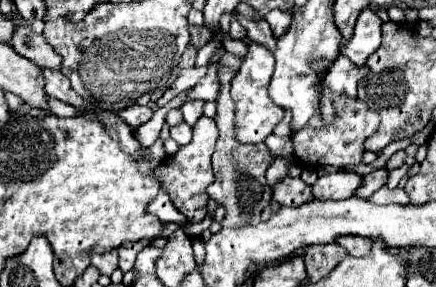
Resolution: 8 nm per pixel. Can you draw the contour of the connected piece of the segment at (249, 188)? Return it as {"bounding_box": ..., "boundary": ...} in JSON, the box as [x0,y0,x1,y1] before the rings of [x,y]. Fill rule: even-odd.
{"bounding_box":[208,52,274,228],"boundary":[[[226,52],[220,60],[224,64],[224,72],[220,72],[222,90],[216,100],[216,104],[218,104],[216,126],[220,130],[220,138],[216,142],[216,152],[212,156],[216,182],[212,186],[208,186],[208,194],[216,204],[226,208],[226,218],[222,220],[222,228],[242,228],[248,224],[258,224],[262,210],[272,200],[272,190],[266,184],[266,170],[274,158],[272,158],[268,146],[240,144],[238,140],[234,140],[234,104],[230,98],[230,80],[236,74],[236,70],[240,68],[240,60],[242,60],[240,56],[234,56],[230,52]]]}

